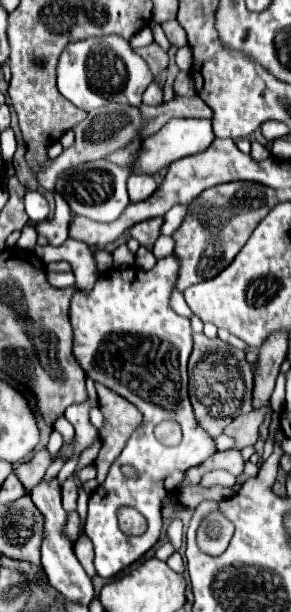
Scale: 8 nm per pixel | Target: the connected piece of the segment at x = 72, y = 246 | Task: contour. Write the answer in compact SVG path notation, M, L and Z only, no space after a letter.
M67 238L61 246L35 246L35 254L43 262L55 262L55 260L67 260L73 266L73 274L77 278L77 286L81 290L89 290L91 284L97 280L97 264L93 258L93 252L83 242Z

